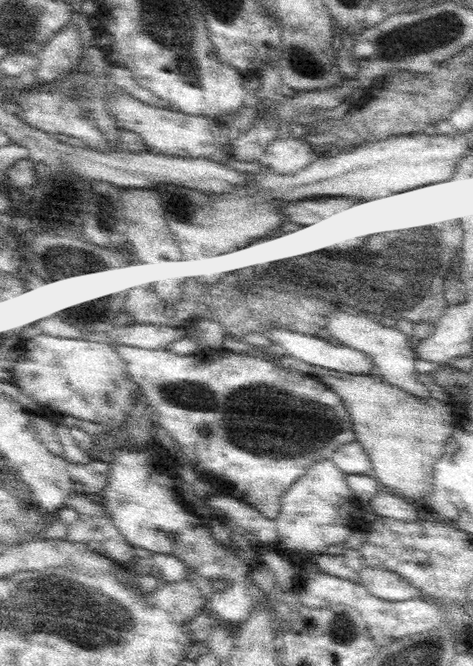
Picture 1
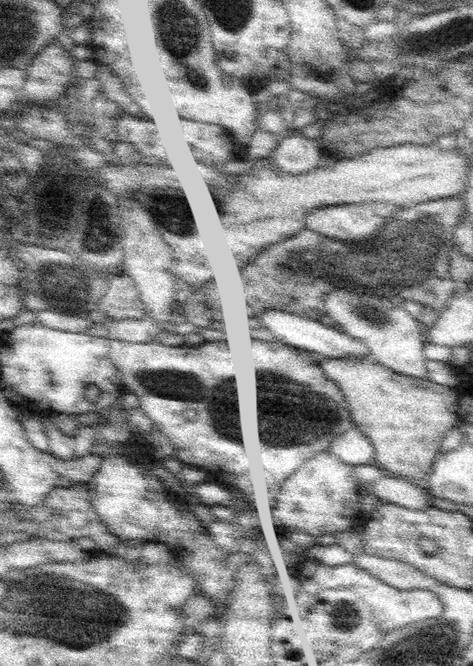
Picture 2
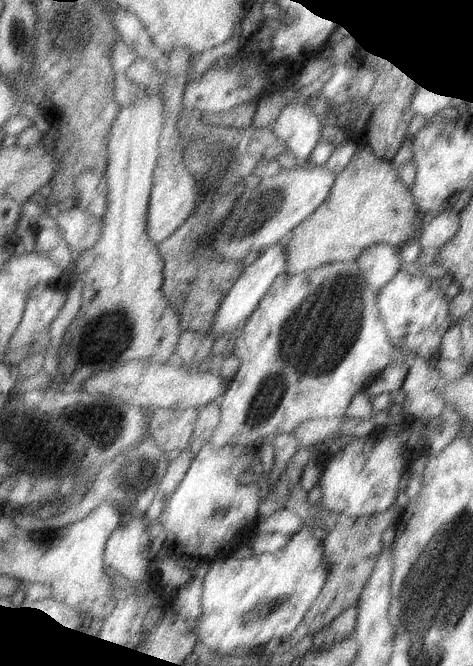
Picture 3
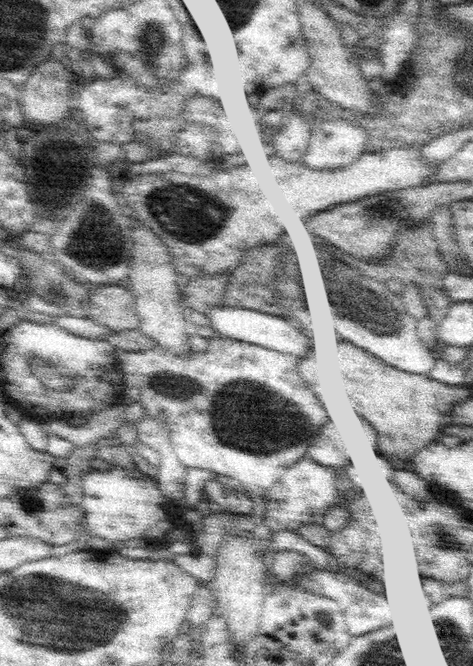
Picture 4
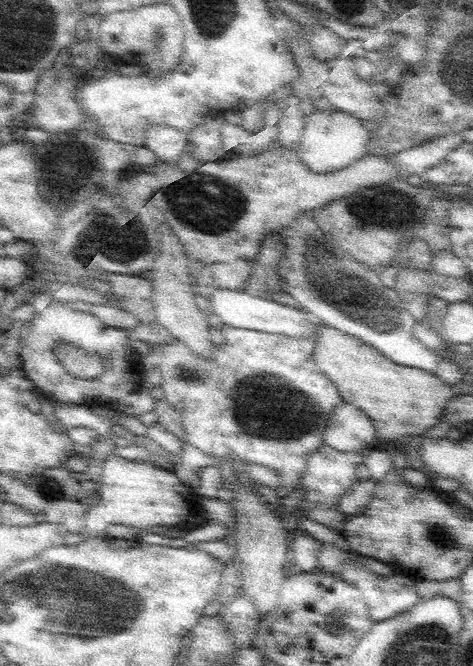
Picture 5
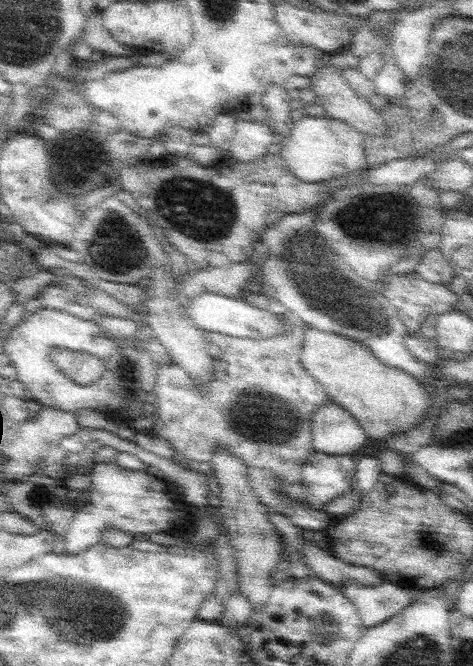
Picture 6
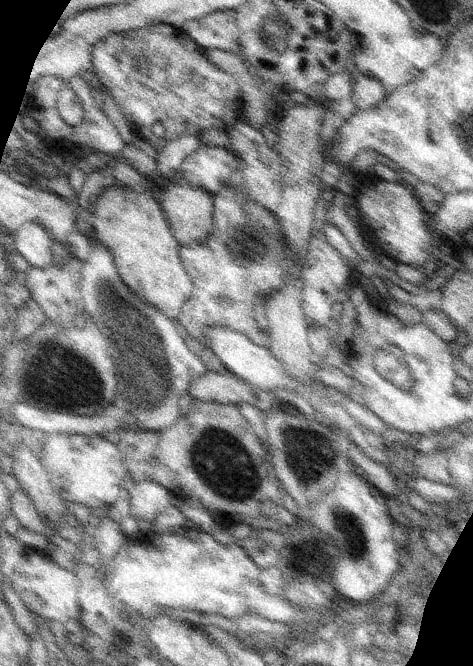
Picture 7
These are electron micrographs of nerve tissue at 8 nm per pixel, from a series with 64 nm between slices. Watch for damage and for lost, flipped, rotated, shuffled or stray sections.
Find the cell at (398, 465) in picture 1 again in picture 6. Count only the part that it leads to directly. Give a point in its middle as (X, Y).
(385, 401)

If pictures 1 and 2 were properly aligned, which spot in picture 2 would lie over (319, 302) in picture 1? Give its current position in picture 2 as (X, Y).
(328, 288)

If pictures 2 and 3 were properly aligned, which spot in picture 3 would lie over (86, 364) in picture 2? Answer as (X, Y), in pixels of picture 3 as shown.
(219, 473)

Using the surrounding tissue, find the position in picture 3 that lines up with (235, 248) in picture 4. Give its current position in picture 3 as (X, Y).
(155, 301)

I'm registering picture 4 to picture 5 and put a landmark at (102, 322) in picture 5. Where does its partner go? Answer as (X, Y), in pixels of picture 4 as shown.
(81, 334)

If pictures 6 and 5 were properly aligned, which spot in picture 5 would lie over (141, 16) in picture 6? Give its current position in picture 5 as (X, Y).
(133, 23)

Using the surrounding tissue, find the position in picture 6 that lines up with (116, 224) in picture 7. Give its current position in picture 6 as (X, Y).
(390, 385)

